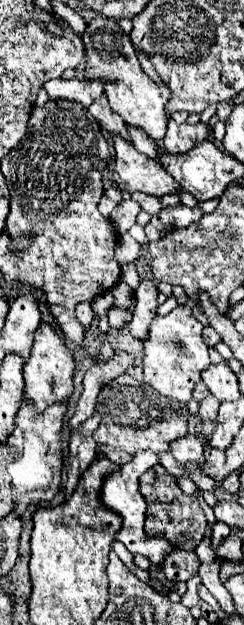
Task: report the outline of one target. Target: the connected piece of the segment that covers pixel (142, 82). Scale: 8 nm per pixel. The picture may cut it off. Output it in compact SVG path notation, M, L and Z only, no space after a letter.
M99 16L87 24L81 40L87 52L85 78L105 80L105 96L109 98L109 106L113 108L113 112L117 112L127 124L143 128L153 140L161 140L167 128L167 116L163 108L169 100L169 88L159 86L143 72L129 34L125 34L115 20Z

